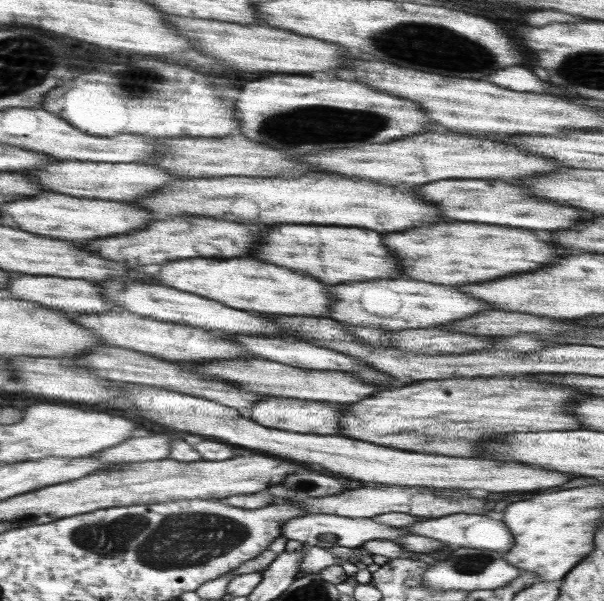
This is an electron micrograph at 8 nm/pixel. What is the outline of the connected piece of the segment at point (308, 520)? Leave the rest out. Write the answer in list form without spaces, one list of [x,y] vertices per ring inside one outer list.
[[[306,515],[294,521],[284,523],[282,527],[282,536],[286,539],[296,539],[306,546],[328,547],[350,547],[355,548],[366,541],[374,541],[374,539],[388,539],[394,541],[398,537],[408,535],[406,529],[396,529],[396,527],[386,527],[382,523],[374,523],[372,519],[346,519],[339,515]]]

